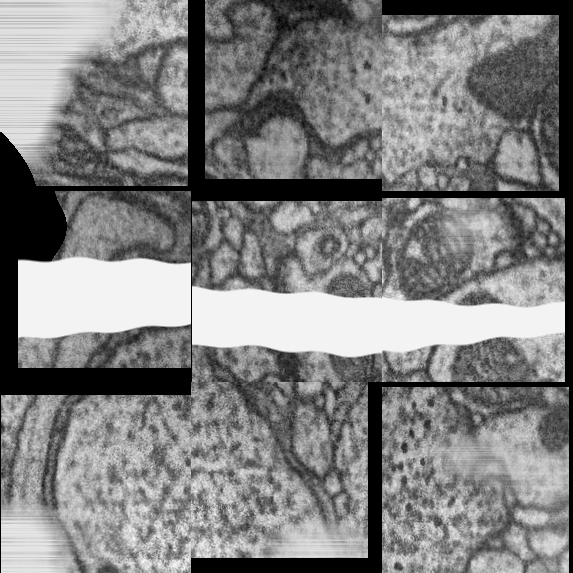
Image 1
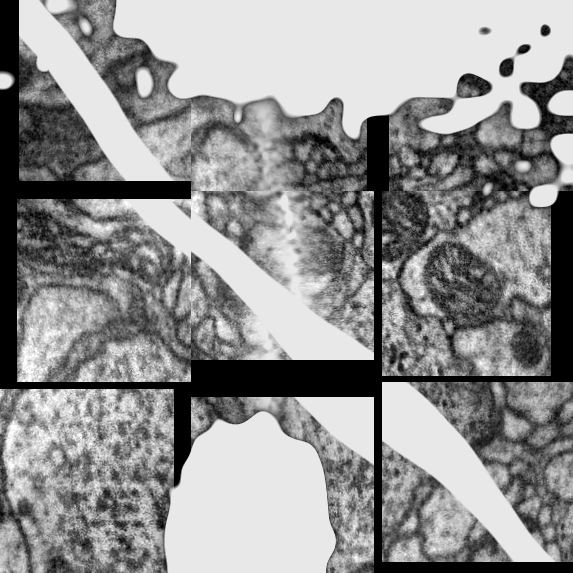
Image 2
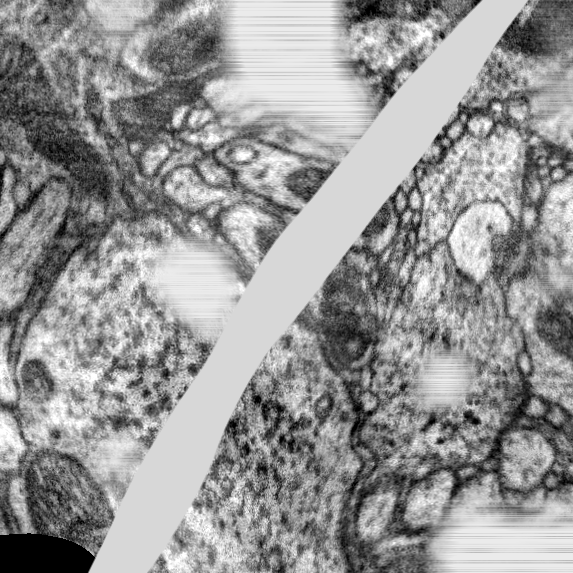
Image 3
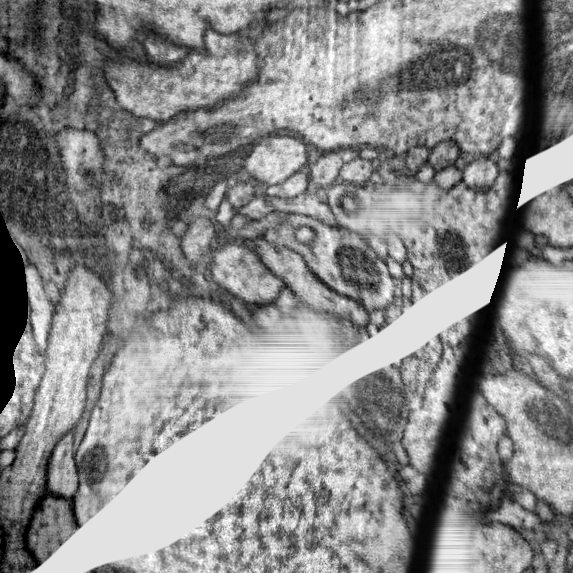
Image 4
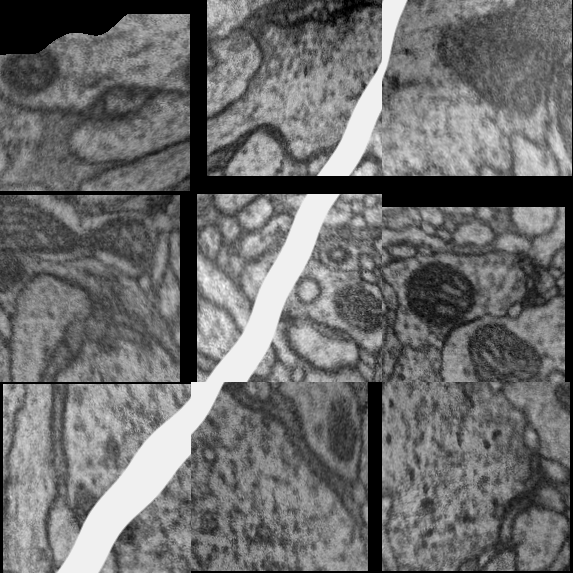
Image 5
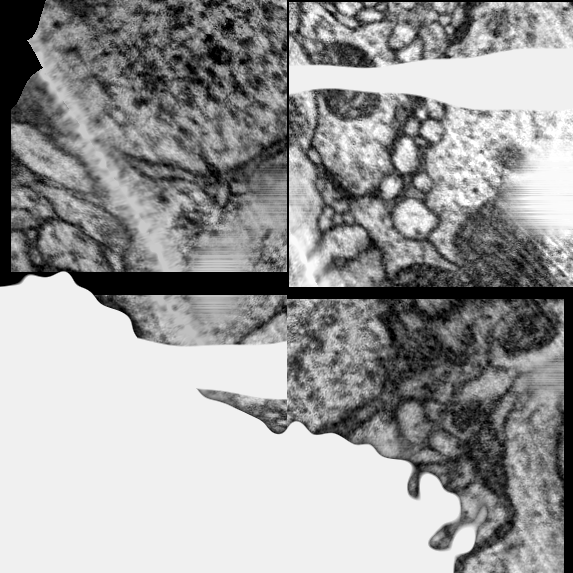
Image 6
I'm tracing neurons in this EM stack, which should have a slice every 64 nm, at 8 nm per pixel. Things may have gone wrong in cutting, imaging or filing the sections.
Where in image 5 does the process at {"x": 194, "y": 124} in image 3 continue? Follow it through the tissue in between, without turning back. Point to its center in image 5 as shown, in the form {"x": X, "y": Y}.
{"x": 210, "y": 239}

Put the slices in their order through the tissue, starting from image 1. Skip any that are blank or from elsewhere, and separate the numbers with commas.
1, 2, 5, 6, 4, 3

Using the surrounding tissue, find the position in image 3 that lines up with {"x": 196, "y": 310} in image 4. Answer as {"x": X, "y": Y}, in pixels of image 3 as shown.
{"x": 145, "y": 216}

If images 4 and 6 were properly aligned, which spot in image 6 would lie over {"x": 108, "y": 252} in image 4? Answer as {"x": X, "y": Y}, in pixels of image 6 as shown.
{"x": 451, "y": 318}

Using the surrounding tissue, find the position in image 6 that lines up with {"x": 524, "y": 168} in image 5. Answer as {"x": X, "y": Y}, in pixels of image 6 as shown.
{"x": 419, "y": 213}

